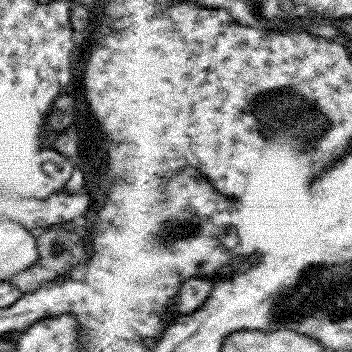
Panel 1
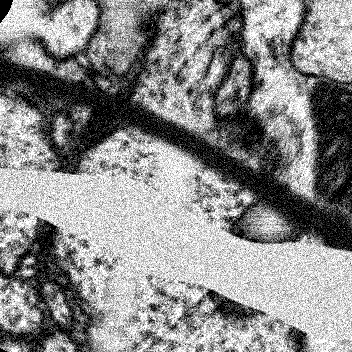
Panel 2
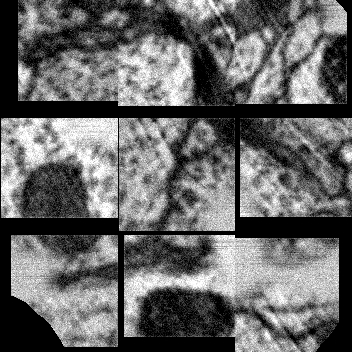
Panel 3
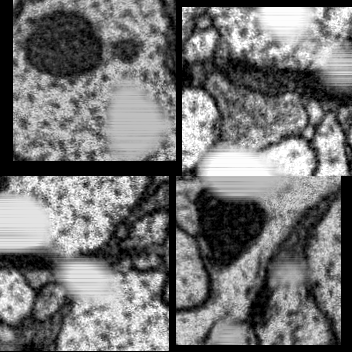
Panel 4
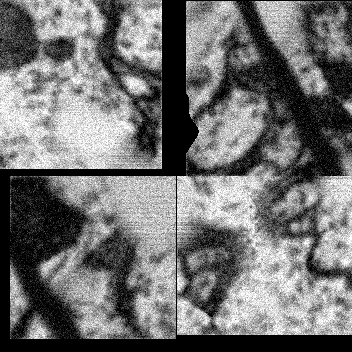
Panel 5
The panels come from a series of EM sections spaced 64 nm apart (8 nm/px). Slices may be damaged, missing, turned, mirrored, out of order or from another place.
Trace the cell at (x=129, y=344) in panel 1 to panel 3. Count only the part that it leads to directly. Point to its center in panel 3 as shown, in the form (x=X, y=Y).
(x=309, y=244)

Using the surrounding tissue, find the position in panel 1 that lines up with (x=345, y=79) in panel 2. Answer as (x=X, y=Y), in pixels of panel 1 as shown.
(x=290, y=336)

